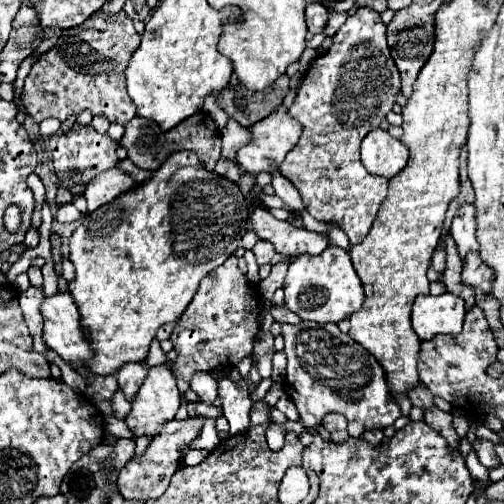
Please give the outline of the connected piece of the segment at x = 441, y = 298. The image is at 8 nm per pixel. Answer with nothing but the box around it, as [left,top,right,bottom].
[411,293,465,339]

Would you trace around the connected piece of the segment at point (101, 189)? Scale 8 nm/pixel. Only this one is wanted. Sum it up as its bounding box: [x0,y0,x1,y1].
[85,167,135,213]

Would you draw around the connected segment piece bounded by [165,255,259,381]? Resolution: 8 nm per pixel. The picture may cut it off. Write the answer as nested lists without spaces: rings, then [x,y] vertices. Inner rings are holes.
[[[231,255],[221,267],[203,277],[191,305],[175,323],[171,343],[179,357],[165,365],[169,365],[179,381],[189,381],[195,371],[215,371],[217,367],[235,365],[253,351],[253,343],[259,333],[257,323],[259,303],[249,289],[247,277],[237,267],[237,257]]]

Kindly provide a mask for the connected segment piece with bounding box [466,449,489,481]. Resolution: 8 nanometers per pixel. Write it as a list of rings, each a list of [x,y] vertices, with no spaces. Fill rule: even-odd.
[[[474,449],[466,457],[466,466],[473,479],[481,481],[487,481],[489,479],[489,470],[481,465]]]

